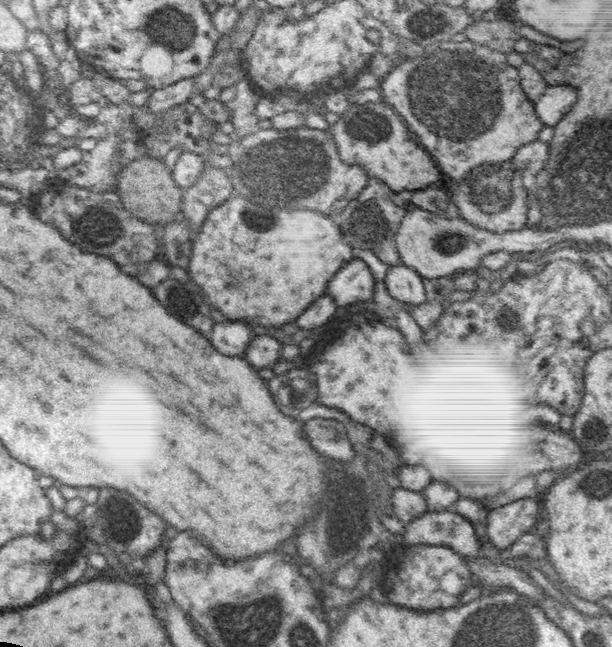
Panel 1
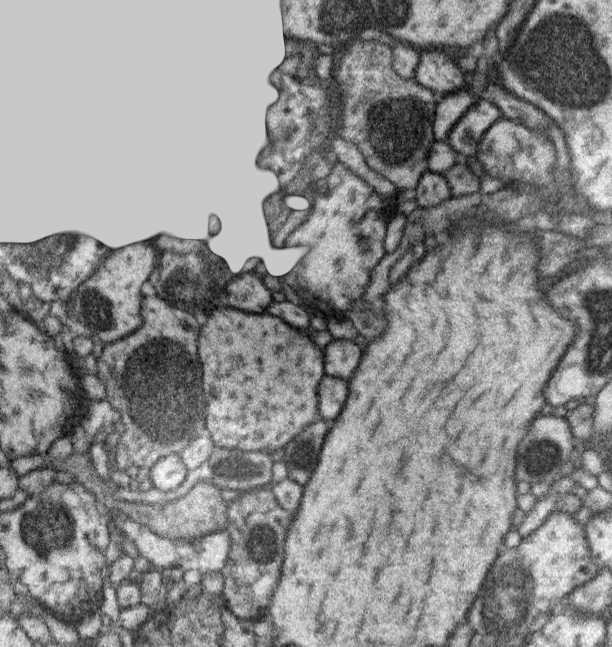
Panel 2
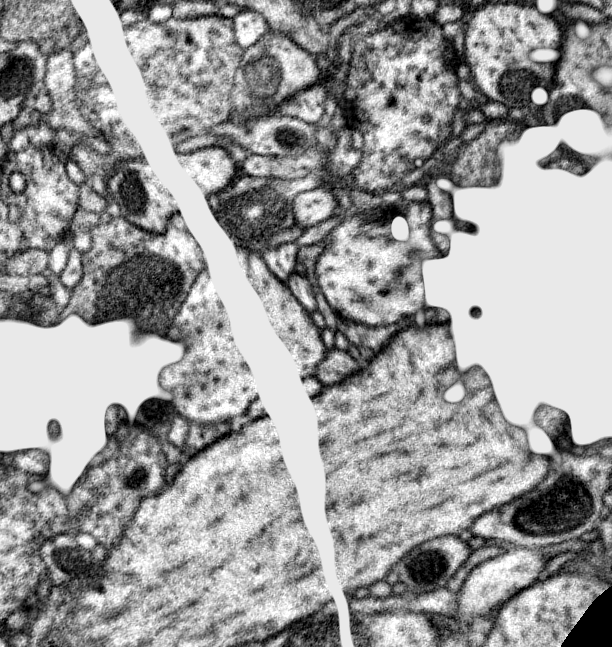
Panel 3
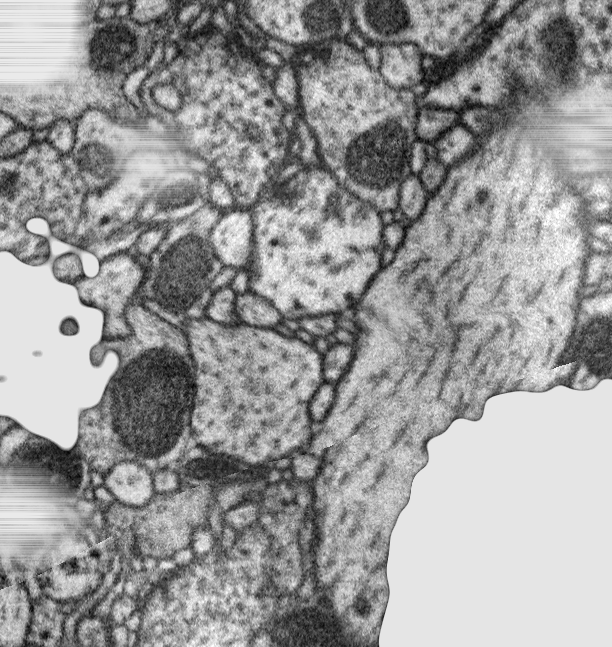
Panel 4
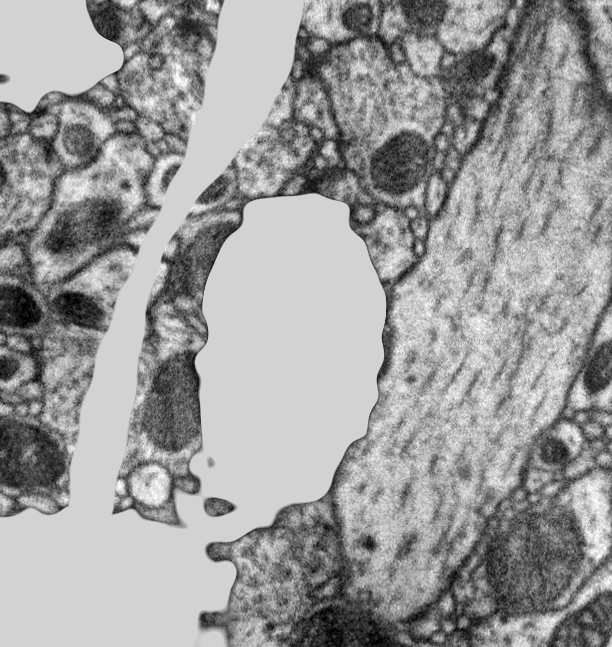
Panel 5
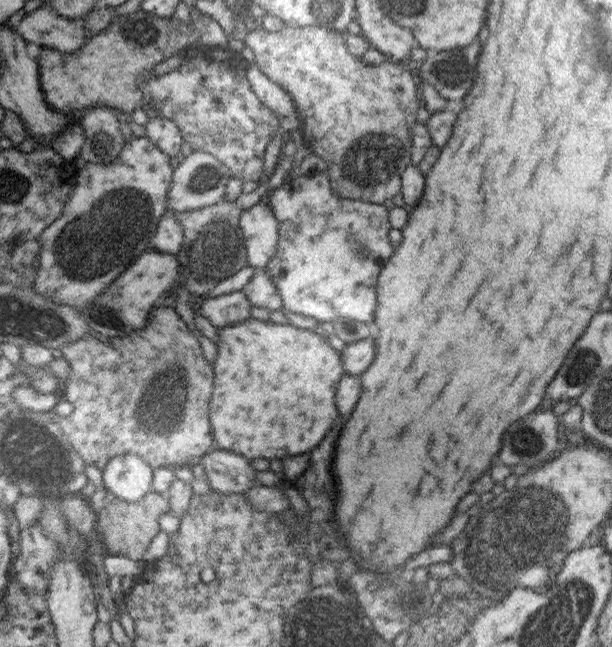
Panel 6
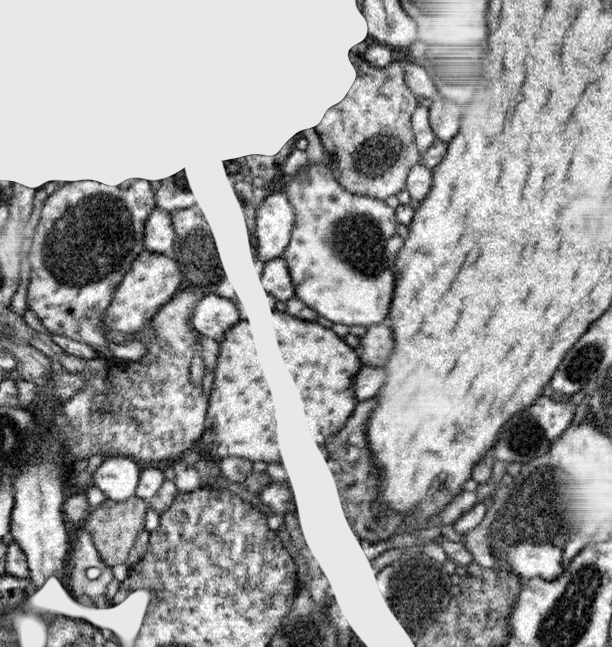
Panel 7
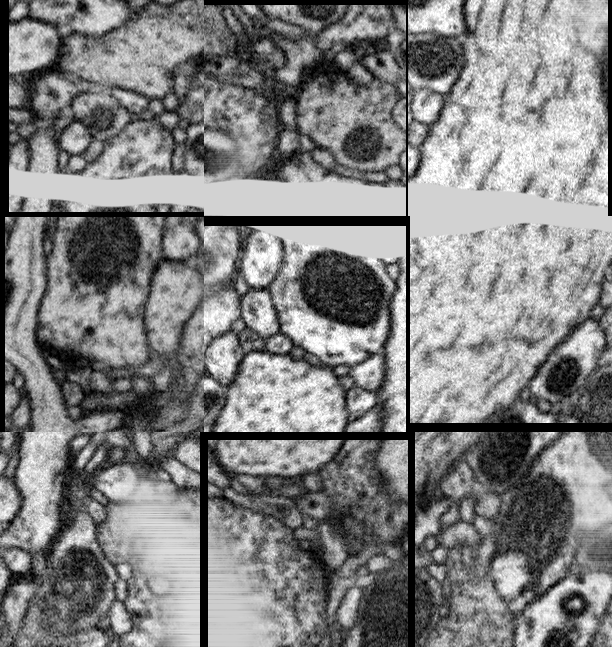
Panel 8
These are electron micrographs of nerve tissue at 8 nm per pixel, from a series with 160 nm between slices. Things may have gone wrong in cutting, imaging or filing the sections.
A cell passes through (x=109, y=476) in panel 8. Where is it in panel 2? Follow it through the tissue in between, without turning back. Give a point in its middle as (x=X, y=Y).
(x=169, y=473)

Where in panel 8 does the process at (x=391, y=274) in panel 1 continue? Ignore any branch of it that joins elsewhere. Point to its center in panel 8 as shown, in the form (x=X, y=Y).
(x=263, y=255)

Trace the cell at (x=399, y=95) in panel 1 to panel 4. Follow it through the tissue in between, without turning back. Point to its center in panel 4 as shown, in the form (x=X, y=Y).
(x=19, y=208)

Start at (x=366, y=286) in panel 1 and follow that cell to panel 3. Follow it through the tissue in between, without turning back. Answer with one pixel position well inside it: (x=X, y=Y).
(x=281, y=262)

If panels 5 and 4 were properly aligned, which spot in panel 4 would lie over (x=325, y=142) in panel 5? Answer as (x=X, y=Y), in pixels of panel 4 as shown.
(x=288, y=140)

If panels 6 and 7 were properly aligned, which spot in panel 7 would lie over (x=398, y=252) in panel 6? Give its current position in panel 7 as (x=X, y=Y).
(x=406, y=248)

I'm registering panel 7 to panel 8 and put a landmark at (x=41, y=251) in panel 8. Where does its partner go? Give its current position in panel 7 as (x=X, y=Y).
(x=23, y=244)

